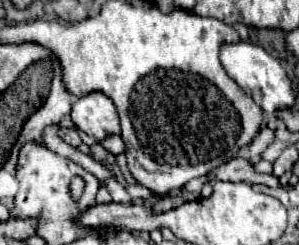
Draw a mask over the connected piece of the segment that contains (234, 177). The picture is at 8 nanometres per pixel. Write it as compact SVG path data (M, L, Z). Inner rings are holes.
M231 159L231 161L227 161L227 163L221 165L219 169L215 169L213 179L233 181L233 183L245 181L245 183L249 183L249 185L253 185L253 183L263 183L263 185L269 185L271 188L282 186L280 182L277 181L277 177L273 177L273 175L259 175L247 159Z

